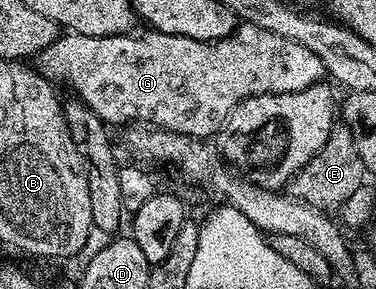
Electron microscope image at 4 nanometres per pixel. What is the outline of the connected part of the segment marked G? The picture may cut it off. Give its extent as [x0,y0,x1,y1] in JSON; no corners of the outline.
[33,23,325,141]

